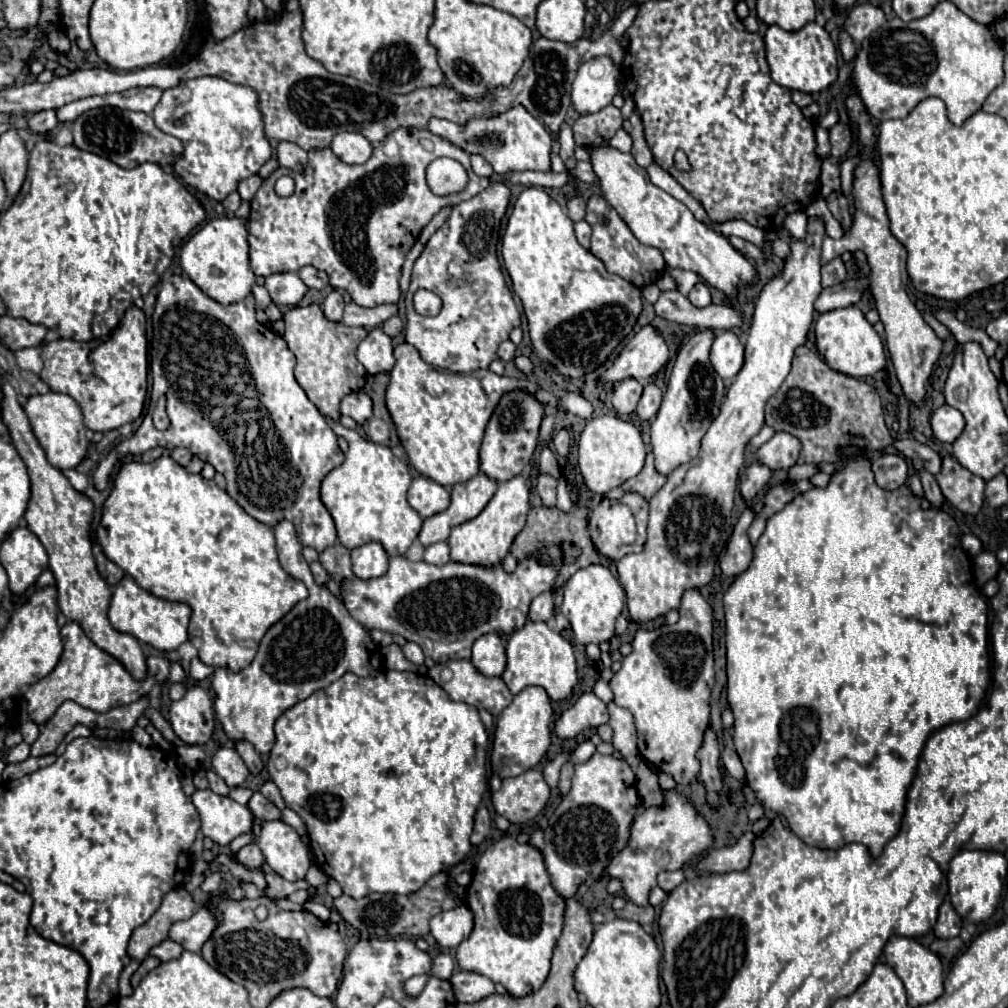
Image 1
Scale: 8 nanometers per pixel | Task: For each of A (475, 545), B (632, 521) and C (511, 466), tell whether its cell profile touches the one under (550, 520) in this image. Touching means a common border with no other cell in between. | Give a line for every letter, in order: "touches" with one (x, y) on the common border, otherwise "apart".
A: touches (521, 528)
B: touches (591, 538)
C: apart

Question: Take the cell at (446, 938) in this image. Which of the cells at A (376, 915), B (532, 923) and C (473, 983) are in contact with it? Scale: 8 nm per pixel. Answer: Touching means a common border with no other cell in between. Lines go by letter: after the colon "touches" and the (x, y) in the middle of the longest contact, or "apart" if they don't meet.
A: touches (439, 912)
B: touches (473, 923)
C: apart

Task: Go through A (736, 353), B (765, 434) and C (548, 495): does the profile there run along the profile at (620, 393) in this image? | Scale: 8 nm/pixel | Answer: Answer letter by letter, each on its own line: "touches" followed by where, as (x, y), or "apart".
A: apart
B: apart
C: apart

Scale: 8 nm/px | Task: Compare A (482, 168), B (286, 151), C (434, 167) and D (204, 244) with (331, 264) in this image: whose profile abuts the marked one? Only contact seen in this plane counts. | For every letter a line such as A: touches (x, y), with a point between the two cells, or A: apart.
A: touches (474, 171)
B: touches (295, 170)
C: touches (451, 159)
D: touches (248, 249)

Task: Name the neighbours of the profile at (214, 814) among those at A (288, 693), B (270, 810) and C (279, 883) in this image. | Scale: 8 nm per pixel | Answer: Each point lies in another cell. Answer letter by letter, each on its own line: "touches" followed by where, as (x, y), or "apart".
A: apart
B: touches (250, 811)
C: apart

